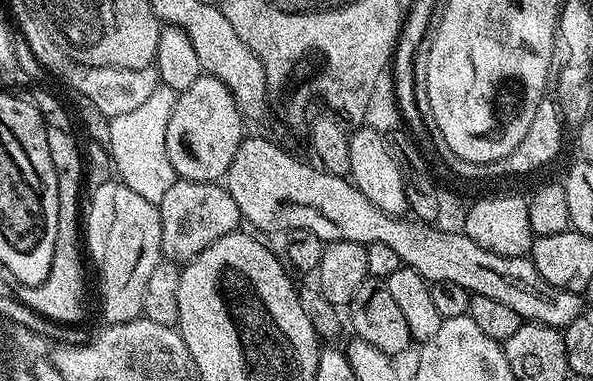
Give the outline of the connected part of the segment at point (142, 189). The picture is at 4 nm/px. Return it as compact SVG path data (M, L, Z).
M160 85L137 109L110 120L107 147L118 182L156 205L177 178L173 165L169 165L169 153L165 153L165 129L169 129L169 117L176 98L177 93L173 89Z

